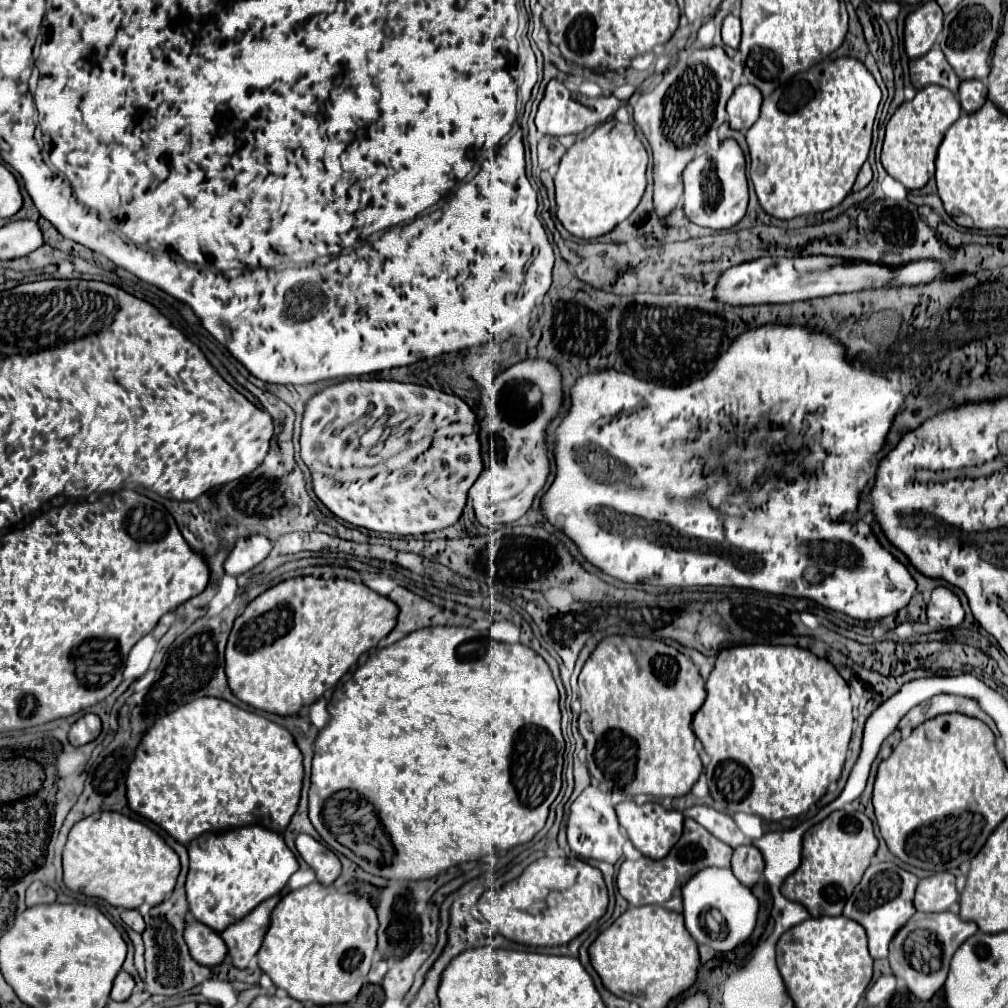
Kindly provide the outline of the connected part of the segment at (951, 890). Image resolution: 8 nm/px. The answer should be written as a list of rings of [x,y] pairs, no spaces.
[[[943,871],[919,881],[915,893],[915,909],[925,913],[947,911],[957,899],[959,893],[955,889],[955,875]]]

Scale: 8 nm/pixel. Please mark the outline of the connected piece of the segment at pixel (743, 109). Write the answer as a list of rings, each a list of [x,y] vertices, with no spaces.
[[[739,85],[735,93],[731,95],[727,103],[727,113],[729,113],[729,125],[735,131],[745,133],[757,119],[759,119],[759,109],[761,109],[761,93],[753,85]]]

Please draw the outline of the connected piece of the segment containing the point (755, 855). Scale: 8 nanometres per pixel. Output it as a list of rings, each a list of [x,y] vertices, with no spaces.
[[[743,845],[743,847],[737,847],[733,851],[733,861],[731,861],[731,869],[735,873],[735,877],[747,885],[747,887],[753,887],[759,877],[763,875],[763,869],[765,869],[765,863],[763,863],[763,855],[757,847],[753,845]]]

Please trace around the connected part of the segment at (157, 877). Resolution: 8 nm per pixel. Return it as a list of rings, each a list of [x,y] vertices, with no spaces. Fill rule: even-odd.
[[[101,811],[81,819],[69,831],[63,849],[63,881],[69,889],[101,897],[113,907],[137,909],[143,903],[159,905],[175,887],[181,871],[179,855],[147,825],[115,811]]]

